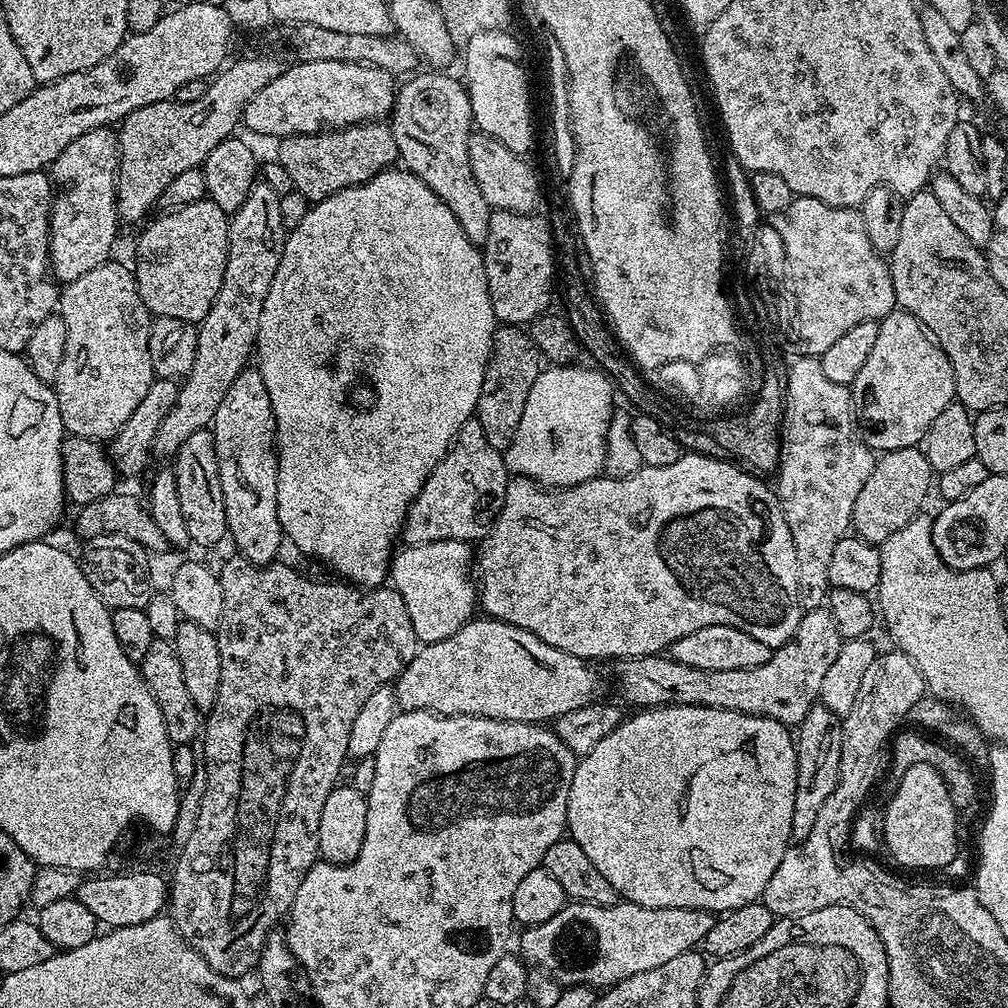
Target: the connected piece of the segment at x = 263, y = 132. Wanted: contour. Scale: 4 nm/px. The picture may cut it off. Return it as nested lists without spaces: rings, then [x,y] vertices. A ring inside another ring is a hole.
[[[306,60],[296,62],[293,68],[285,67],[270,86],[258,90],[254,98],[248,100],[242,117],[243,127],[257,132],[260,138],[283,138],[298,136],[302,132],[318,132],[325,128],[335,130],[348,128],[352,124],[367,124],[380,122],[392,111],[396,102],[398,84],[393,73],[375,68],[369,64],[355,64],[354,62],[334,62],[333,60]]]

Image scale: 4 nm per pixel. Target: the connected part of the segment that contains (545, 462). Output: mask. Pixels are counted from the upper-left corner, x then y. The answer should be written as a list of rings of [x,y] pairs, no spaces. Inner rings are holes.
[[[579,363],[545,367],[530,386],[522,422],[504,453],[509,473],[526,476],[537,484],[559,490],[595,480],[605,471],[608,427],[612,421],[614,385],[599,368],[579,368]]]

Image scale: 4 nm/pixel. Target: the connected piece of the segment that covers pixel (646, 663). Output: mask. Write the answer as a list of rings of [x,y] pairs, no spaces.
[[[812,606],[801,615],[798,630],[782,647],[773,651],[772,657],[762,666],[754,666],[750,670],[698,670],[694,666],[686,666],[673,660],[671,655],[657,654],[654,656],[633,656],[615,661],[616,680],[624,687],[624,696],[632,706],[655,708],[661,704],[693,704],[703,708],[721,708],[734,710],[751,716],[765,716],[777,720],[785,726],[798,726],[802,718],[817,703],[822,690],[822,678],[830,671],[834,658],[838,658],[841,646],[838,634],[838,622],[834,622],[831,612],[824,606]]]

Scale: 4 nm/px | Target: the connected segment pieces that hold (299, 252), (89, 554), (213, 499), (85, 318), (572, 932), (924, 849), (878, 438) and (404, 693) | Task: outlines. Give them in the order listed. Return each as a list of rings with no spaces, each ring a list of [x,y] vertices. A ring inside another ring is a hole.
[[[393,166],[386,172],[379,172],[374,178],[370,178],[364,184],[359,184],[353,188],[347,188],[341,192],[336,192],[333,196],[328,196],[325,200],[315,201],[309,207],[306,218],[298,222],[298,226],[287,233],[284,249],[282,250],[282,262],[278,262],[278,274],[274,274],[274,282],[270,282],[270,290],[266,294],[266,303],[262,306],[262,319],[258,322],[258,338],[254,349],[254,360],[258,365],[258,370],[262,374],[262,382],[266,382],[266,392],[270,394],[270,402],[274,410],[276,419],[276,457],[278,458],[278,522],[285,537],[300,552],[305,552],[308,556],[313,556],[316,560],[325,560],[336,572],[341,572],[343,579],[347,583],[357,585],[361,588],[375,588],[383,585],[390,576],[390,565],[394,555],[392,543],[398,540],[401,535],[404,519],[408,517],[408,507],[414,502],[414,498],[422,490],[426,478],[434,470],[434,466],[448,453],[448,448],[452,445],[452,437],[462,430],[462,426],[476,414],[476,403],[478,394],[482,394],[482,378],[488,369],[488,359],[492,353],[492,335],[496,333],[498,321],[494,314],[494,306],[490,298],[490,290],[486,282],[486,270],[484,269],[484,253],[470,238],[466,238],[466,233],[462,231],[462,226],[458,226],[458,218],[450,214],[450,206],[426,186],[412,172],[401,170]]]
[[[106,534],[105,536],[89,536],[83,541],[84,549],[78,552],[80,569],[86,574],[86,582],[102,598],[109,610],[113,608],[144,608],[150,602],[154,585],[148,573],[150,553],[125,536]]]
[[[208,428],[198,430],[182,442],[176,451],[174,467],[178,478],[178,499],[182,501],[182,518],[186,518],[189,541],[195,544],[216,544],[228,536],[226,506],[222,502],[222,482],[218,478],[218,458],[214,438]]]
[[[115,262],[94,266],[94,270],[82,274],[82,278],[67,281],[60,294],[58,312],[66,322],[66,354],[62,354],[62,366],[58,366],[54,391],[64,431],[91,440],[107,441],[116,435],[126,418],[134,414],[134,406],[146,398],[146,390],[152,385],[154,373],[148,349],[148,329],[153,317],[146,302],[142,302],[142,294],[138,294],[133,269]]]
[[[617,902],[610,906],[565,903],[554,918],[541,924],[529,924],[520,936],[519,955],[525,964],[533,968],[543,968],[561,986],[587,986],[593,990],[607,990],[613,984],[622,982],[642,970],[654,970],[678,954],[686,954],[703,945],[710,926],[714,926],[716,916],[697,908],[651,908],[641,904]]]
[[[918,762],[918,766],[910,766],[910,770],[899,773],[896,789],[888,800],[888,809],[884,812],[884,844],[888,852],[904,868],[936,868],[942,870],[957,854],[956,816],[958,809],[950,796],[950,790],[942,774],[934,766],[926,766],[926,762]]]
[[[894,310],[878,323],[878,338],[866,366],[850,385],[865,444],[877,454],[917,447],[928,427],[956,400],[950,358],[914,314]]]
[[[473,618],[450,638],[417,651],[394,681],[396,702],[403,711],[431,710],[438,716],[485,716],[544,724],[599,697],[600,676],[584,657],[558,650],[530,630],[483,619]]]

